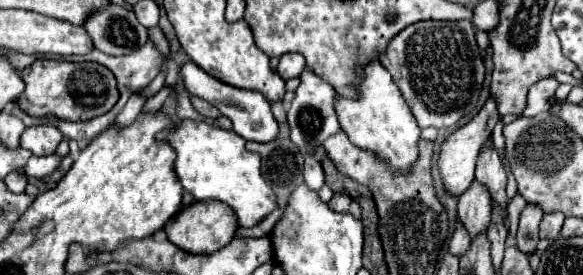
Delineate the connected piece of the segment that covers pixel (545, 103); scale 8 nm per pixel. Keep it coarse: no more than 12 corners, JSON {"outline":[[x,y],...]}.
{"outline":[[544,79],[528,91],[521,116],[534,117],[554,105],[556,79]]}

